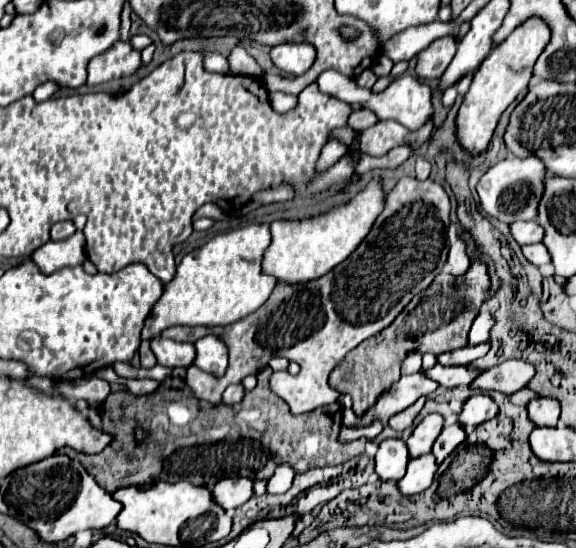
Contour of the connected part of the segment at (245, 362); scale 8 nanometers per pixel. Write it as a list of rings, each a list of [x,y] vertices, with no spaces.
[[[401,178],[389,192],[387,208],[363,244],[359,244],[359,250],[323,278],[307,284],[279,282],[261,308],[229,326],[173,326],[163,330],[163,338],[177,342],[195,342],[205,334],[215,334],[229,348],[229,368],[223,376],[216,378],[194,365],[187,369],[185,382],[194,396],[220,404],[227,386],[241,382],[249,374],[257,374],[271,358],[281,356],[297,362],[301,368],[293,381],[280,381],[271,389],[289,404],[293,414],[307,414],[325,402],[327,405],[337,402],[341,394],[327,384],[331,370],[349,350],[385,330],[411,298],[427,290],[443,270],[449,252],[449,210],[449,196],[441,184],[431,178],[425,182]]]

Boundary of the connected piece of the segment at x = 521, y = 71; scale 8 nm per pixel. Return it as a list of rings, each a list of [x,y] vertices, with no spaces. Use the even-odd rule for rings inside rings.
[[[531,16],[529,20],[519,24],[501,44],[497,44],[491,50],[491,54],[483,60],[483,64],[477,68],[457,116],[457,136],[467,152],[479,154],[487,150],[487,144],[493,136],[493,130],[501,114],[523,90],[527,90],[529,80],[533,76],[533,64],[549,44],[549,38],[551,30],[547,22],[539,16]]]

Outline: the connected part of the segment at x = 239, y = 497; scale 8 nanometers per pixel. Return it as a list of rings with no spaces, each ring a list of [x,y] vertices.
[[[225,478],[219,480],[213,490],[211,498],[223,510],[235,510],[245,504],[253,496],[253,482],[247,478]]]

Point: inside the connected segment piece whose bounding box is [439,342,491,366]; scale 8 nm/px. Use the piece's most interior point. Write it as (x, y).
(466, 355)

